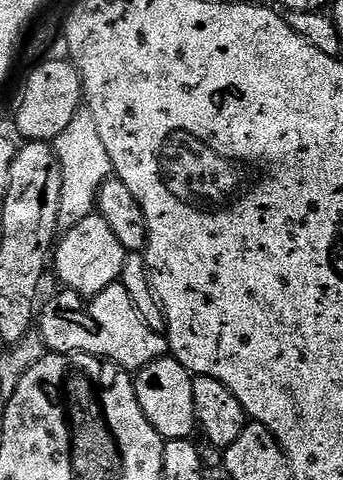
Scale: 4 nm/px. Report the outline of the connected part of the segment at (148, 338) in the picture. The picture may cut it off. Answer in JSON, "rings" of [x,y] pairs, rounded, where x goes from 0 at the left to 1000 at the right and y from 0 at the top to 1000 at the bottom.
{"rings":[[[356,590],[318,594],[318,602],[257,623],[219,606],[184,602],[175,608],[137,633],[122,633],[108,665],[108,690],[140,733],[166,740],[227,735],[297,744],[303,750],[327,748],[347,769],[370,777],[402,777],[417,765],[431,765],[446,752],[490,738],[484,696],[464,692],[461,698],[417,667],[426,663],[388,635]]]}

